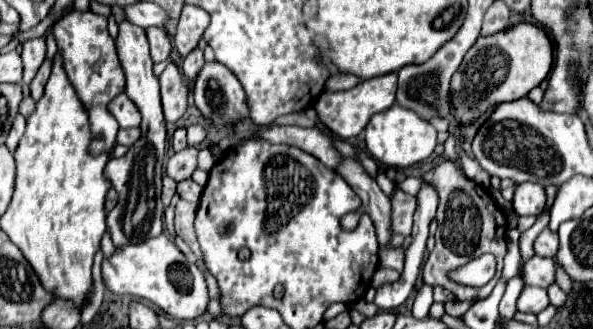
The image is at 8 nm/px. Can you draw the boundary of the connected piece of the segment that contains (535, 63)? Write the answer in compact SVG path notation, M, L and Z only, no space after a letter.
M521 22L521 24L515 24L507 30L497 32L493 36L487 36L487 38L479 36L477 42L465 54L465 60L461 62L461 68L453 74L453 116L455 116L455 120L461 126L465 126L465 124L477 120L487 110L501 104L501 102L513 102L513 100L519 100L519 98L527 96L529 90L533 90L535 86L539 86L547 78L547 74L551 70L551 64L553 64L551 38L537 24Z

